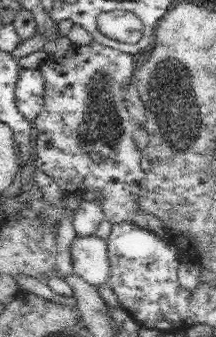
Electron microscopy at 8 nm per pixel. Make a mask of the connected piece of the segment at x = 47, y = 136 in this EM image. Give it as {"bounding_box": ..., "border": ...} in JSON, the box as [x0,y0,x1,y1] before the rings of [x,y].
{"bounding_box":[34,40,167,239],"border":[[[95,40],[90,45],[71,44],[68,49],[64,57],[49,54],[38,68],[44,77],[46,93],[44,105],[34,121],[38,129],[35,166],[66,193],[100,191],[102,196],[98,202],[105,219],[110,223],[129,220],[167,239],[167,228],[159,217],[143,212],[136,204],[144,187],[146,174],[140,168],[141,155],[134,140],[137,126],[132,122],[131,112],[124,103],[124,90],[134,78],[138,56],[102,45]]]}

